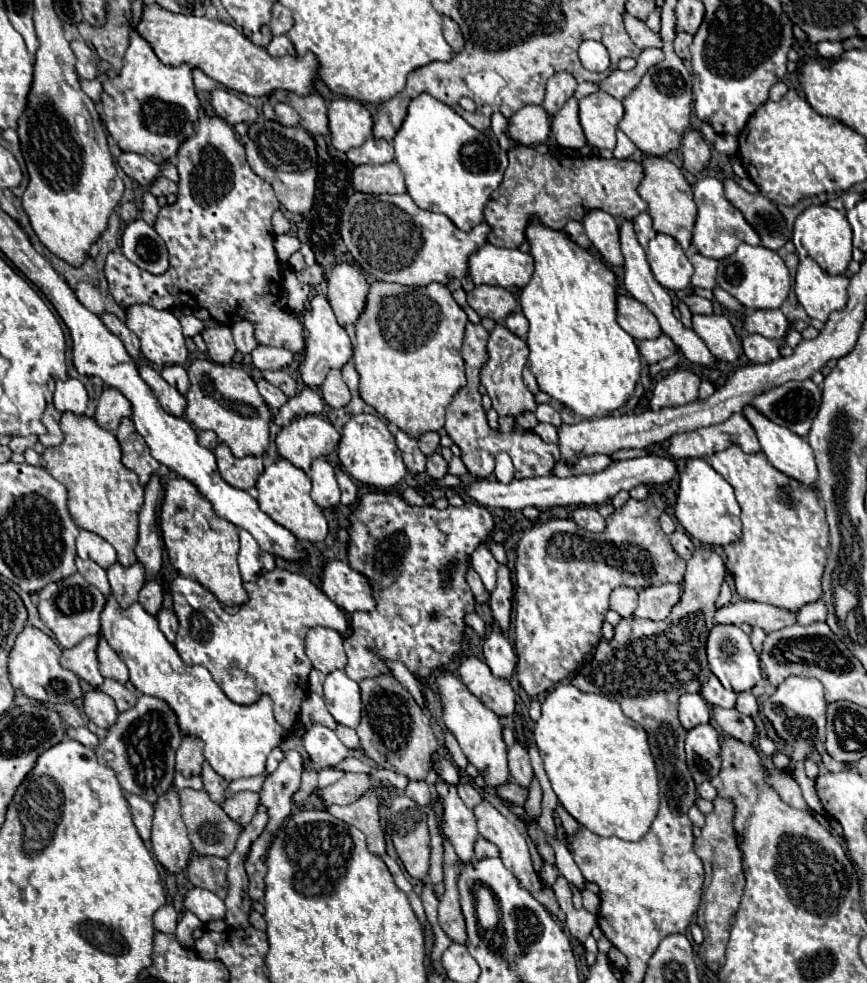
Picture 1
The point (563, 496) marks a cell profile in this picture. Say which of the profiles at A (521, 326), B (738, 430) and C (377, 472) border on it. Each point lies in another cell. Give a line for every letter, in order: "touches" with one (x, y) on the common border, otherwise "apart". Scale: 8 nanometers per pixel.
A: apart
B: touches (670, 458)
C: apart

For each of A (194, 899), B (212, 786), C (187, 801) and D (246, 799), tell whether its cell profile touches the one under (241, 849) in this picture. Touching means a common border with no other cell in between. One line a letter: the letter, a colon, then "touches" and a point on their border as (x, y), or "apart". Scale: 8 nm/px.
A: touches (226, 908)
B: apart
C: touches (235, 842)
D: touches (252, 817)

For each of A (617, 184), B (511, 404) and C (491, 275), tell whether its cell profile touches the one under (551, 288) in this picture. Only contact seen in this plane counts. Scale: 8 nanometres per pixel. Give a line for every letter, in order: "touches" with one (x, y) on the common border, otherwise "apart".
A: touches (541, 223)
B: touches (528, 350)
C: touches (533, 270)

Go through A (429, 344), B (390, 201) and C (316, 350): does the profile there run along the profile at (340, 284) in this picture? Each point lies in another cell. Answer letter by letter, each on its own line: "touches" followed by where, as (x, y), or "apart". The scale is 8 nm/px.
A: touches (364, 302)
B: touches (361, 270)
C: touches (333, 311)

